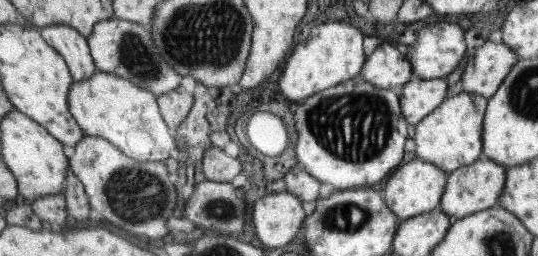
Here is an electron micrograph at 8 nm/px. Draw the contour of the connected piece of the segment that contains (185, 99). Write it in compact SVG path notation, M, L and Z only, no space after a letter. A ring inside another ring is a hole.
M179 86L171 92L158 95L157 102L169 130L175 133L194 105L194 94Z

